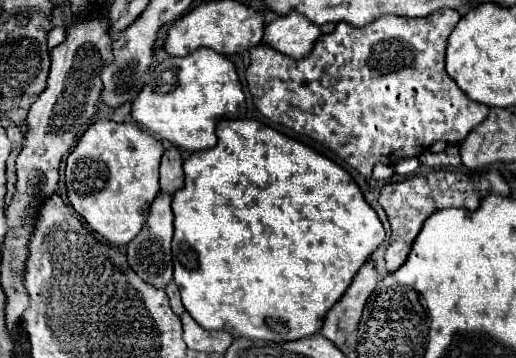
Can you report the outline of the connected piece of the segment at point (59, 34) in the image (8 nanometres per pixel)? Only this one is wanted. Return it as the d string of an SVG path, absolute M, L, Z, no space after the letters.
M59 26L52 29L48 33L47 37L48 49L52 50L54 47L62 43L64 40L65 40L65 30L63 27Z

